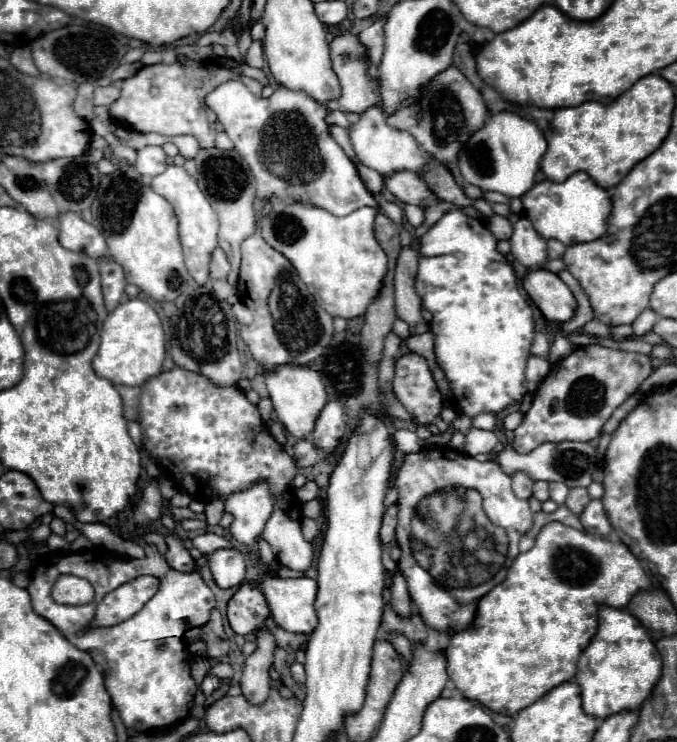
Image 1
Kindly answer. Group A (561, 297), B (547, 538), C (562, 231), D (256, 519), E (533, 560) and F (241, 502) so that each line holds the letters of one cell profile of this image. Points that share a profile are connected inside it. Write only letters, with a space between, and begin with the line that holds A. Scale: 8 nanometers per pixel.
A
B E
C
D F

